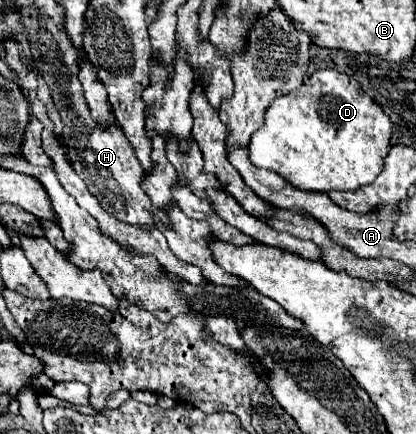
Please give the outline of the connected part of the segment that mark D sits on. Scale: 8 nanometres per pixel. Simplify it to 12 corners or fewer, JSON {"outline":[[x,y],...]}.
{"outline":[[316,70],[278,96],[248,152],[312,192],[374,182],[390,118]]}

